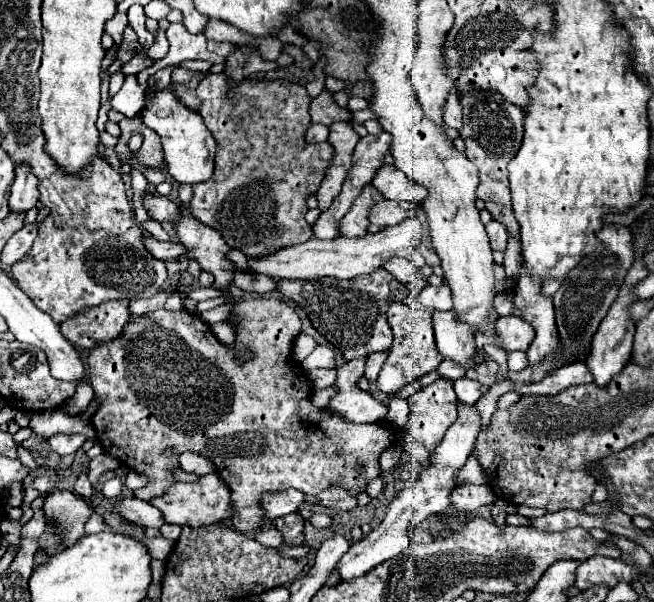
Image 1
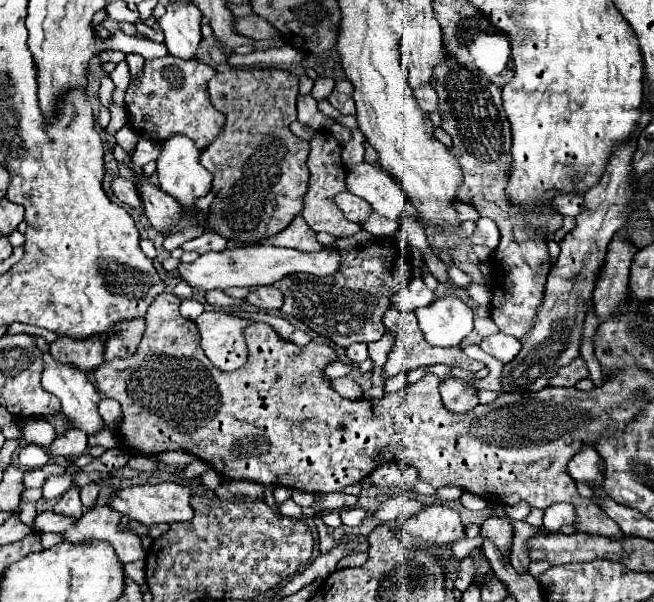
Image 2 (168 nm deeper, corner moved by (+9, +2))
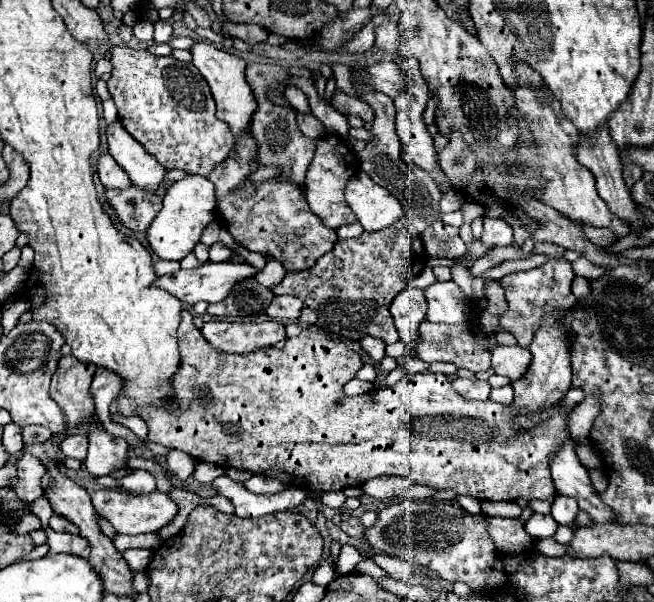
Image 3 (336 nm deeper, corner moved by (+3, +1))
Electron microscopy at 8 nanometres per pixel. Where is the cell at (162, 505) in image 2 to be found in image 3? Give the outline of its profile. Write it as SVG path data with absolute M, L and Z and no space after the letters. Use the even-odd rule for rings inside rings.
M97 490L91 494L93 508L97 514L105 516L117 534L129 534L137 536L143 532L159 532L165 524L171 522L171 518L177 514L177 504L163 492L151 492L151 494L131 494L121 490Z

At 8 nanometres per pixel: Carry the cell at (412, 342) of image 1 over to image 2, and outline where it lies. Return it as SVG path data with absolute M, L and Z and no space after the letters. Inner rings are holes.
M399 313L399 335L397 335L397 341L393 345L393 349L389 351L389 359L383 367L383 375L385 379L397 375L399 371L411 371L411 369L417 369L417 367L429 367L429 365L435 365L435 363L445 363L445 365L451 365L451 367L461 367L461 369L471 369L471 371L479 371L485 367L485 363L481 361L475 361L475 359L469 359L461 347L433 347L425 341L419 325L417 325L417 317L415 313Z

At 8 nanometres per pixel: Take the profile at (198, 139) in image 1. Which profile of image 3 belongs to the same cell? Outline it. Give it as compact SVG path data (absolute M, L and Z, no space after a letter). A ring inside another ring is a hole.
M187 174L185 178L177 180L167 188L163 208L147 230L147 242L151 250L163 260L181 260L199 242L203 228L215 220L215 210L217 210L215 184L211 184L209 178Z

